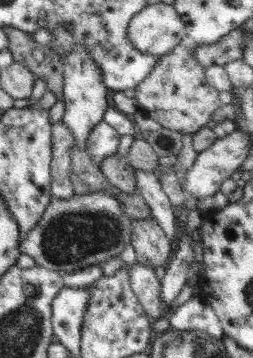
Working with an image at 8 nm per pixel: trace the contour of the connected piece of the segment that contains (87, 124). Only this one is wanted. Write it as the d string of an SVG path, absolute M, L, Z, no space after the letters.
M78 44L65 55L62 61L64 67L64 116L62 121L73 133L77 147L84 148L87 151L87 137L91 129L94 129L94 126L103 120L105 111L111 104L111 99L106 97L108 95L108 88L104 85L100 69L92 61L89 49L85 45Z

